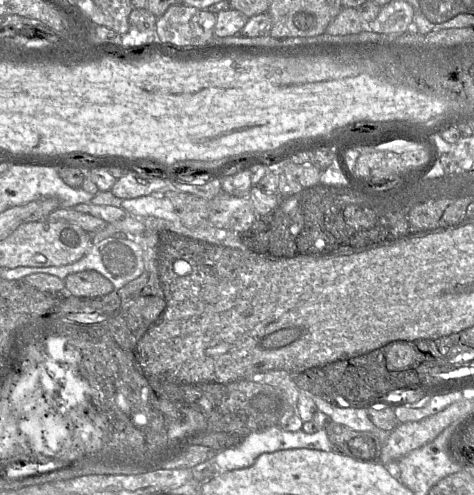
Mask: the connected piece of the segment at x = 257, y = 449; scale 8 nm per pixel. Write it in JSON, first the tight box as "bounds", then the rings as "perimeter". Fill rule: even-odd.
{"bounds":[214,425,331,473],"perimeter":[[[276,425],[260,432],[251,432],[239,446],[218,452],[214,461],[218,473],[224,473],[250,467],[264,453],[301,448],[330,452],[331,444],[325,429],[307,434],[302,430],[284,431]]]}

